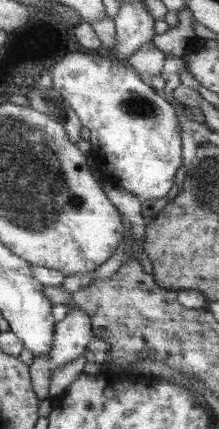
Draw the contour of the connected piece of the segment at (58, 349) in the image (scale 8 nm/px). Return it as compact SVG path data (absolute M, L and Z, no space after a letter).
M68 306L66 318L58 322L54 350L50 350L49 354L53 368L66 366L68 362L82 357L88 343L94 339L88 312Z

